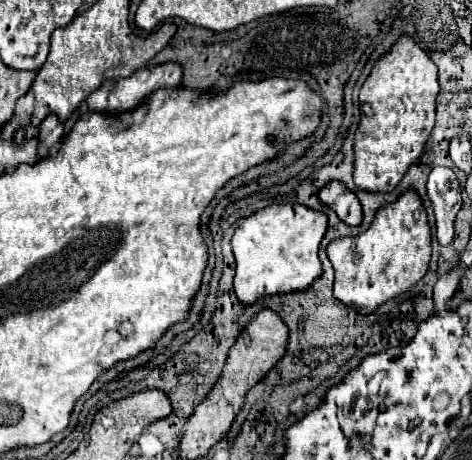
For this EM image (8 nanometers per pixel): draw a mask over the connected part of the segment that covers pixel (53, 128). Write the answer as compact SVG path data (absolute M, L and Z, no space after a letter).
M48 115L42 125L40 125L40 135L38 135L38 155L46 157L50 155L62 141L64 137L64 125L58 121L56 115Z

